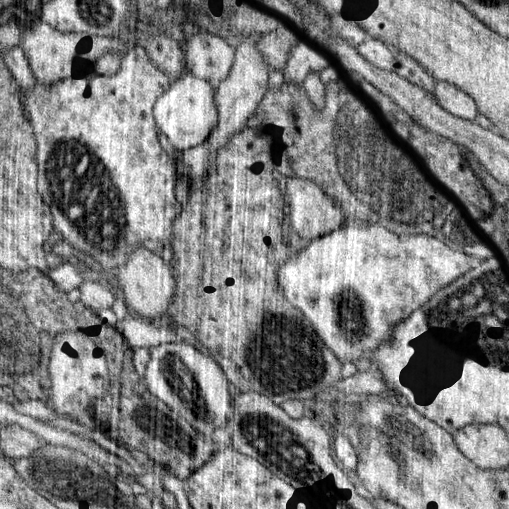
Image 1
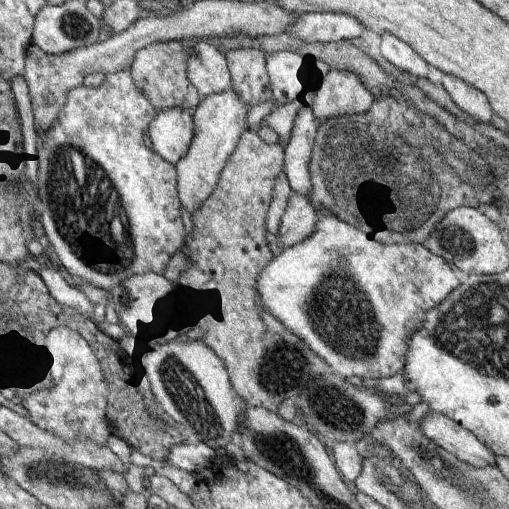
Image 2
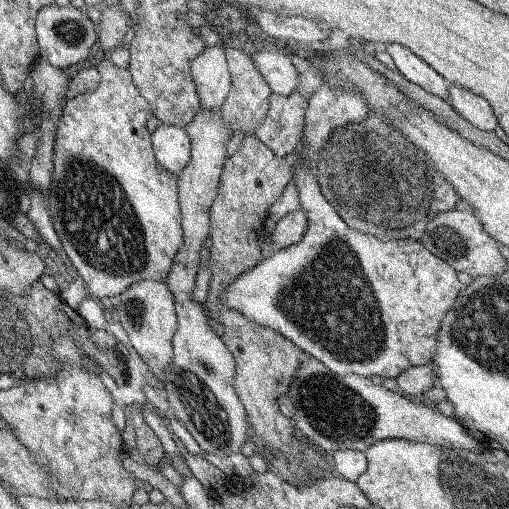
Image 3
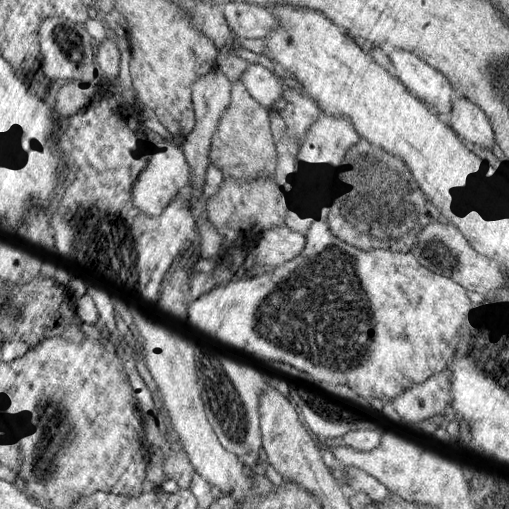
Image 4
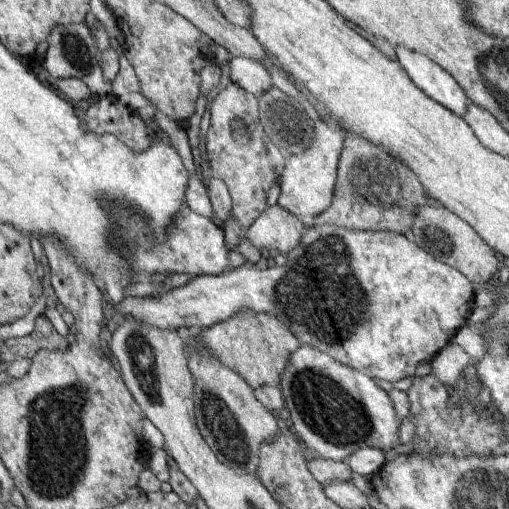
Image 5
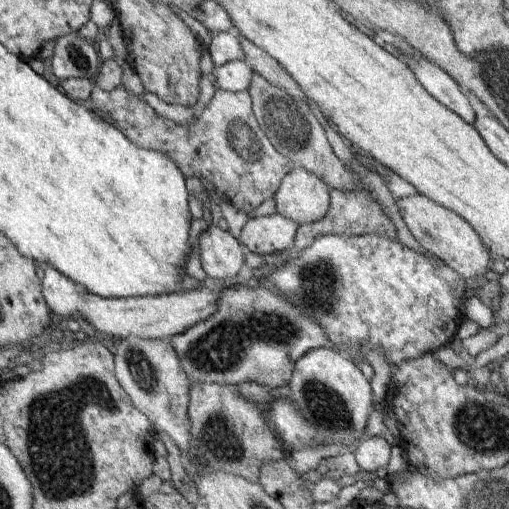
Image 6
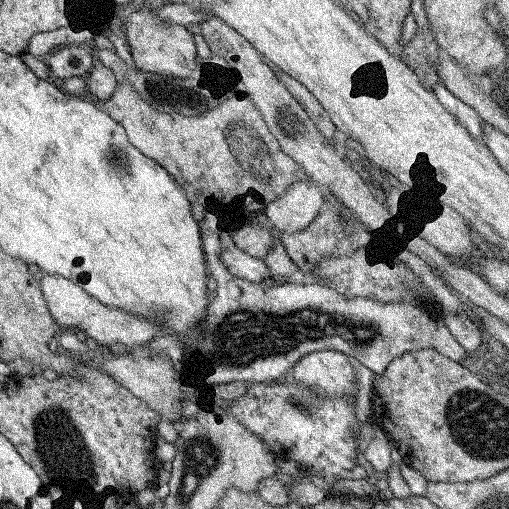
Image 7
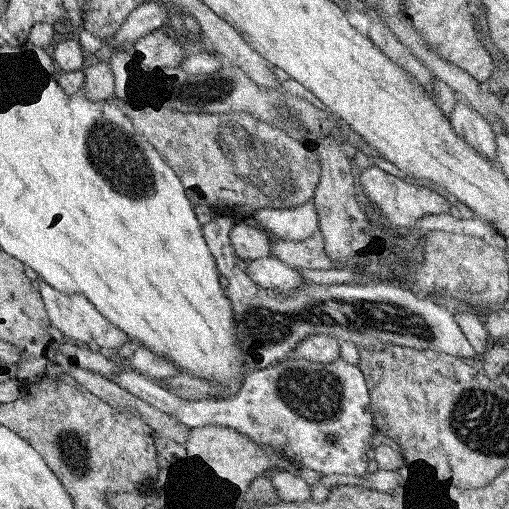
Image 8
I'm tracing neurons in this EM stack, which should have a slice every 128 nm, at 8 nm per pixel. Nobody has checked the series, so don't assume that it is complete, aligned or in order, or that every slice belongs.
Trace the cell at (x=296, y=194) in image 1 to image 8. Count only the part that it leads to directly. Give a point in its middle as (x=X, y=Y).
(x=250, y=244)

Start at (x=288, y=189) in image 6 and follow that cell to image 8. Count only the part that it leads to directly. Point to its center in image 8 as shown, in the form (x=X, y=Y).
(x=297, y=224)

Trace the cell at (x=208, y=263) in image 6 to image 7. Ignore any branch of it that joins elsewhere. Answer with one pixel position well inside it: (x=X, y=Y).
(x=252, y=269)

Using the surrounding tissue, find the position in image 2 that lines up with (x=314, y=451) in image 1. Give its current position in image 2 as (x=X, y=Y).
(x=310, y=455)

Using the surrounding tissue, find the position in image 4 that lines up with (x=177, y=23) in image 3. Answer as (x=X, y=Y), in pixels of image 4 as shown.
(x=178, y=37)

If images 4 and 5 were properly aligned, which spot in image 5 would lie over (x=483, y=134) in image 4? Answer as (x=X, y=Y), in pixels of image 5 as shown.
(x=492, y=127)

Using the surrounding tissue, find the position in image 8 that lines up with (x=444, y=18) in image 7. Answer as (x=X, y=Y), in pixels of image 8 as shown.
(x=446, y=15)

